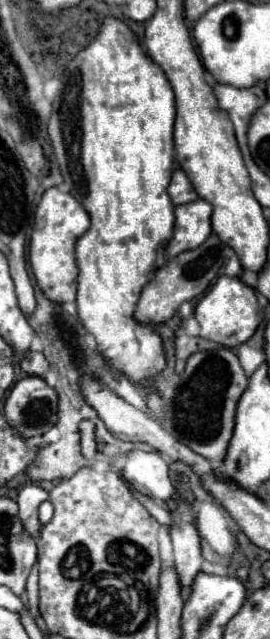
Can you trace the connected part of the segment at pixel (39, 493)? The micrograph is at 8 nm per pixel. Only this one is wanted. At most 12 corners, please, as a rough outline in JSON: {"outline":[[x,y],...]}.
{"outline":[[38,483],[18,491],[20,519],[36,537],[40,531],[38,505],[48,491]]}

